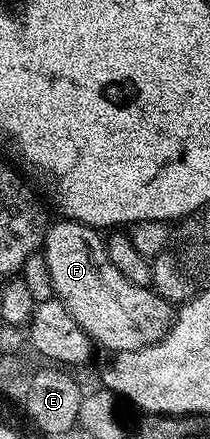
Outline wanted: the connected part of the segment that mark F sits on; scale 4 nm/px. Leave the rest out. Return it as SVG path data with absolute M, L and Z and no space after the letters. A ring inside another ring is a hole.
M68 218L58 221L58 224L48 225L43 241L53 295L89 335L90 341L116 354L134 352L162 340L171 323L168 300L157 295L152 287L125 280L123 274L115 270L98 229Z

